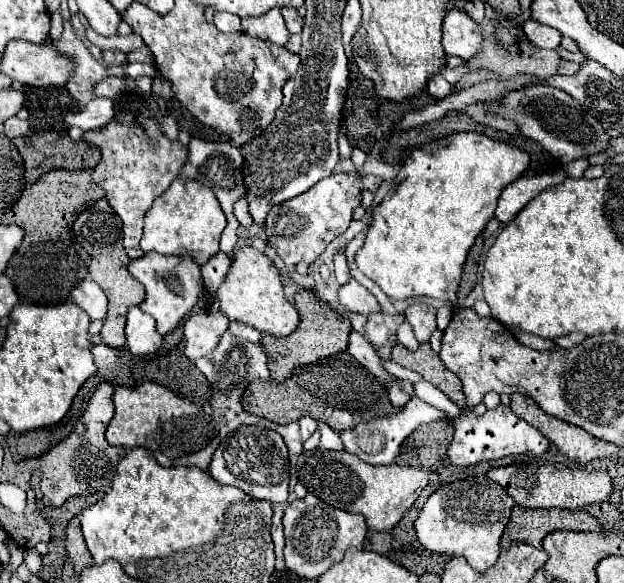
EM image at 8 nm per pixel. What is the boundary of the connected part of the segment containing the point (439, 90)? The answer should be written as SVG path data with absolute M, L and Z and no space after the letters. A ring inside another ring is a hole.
M440 74L440 76L432 76L432 80L428 82L428 88L426 88L434 98L438 98L438 100L442 100L442 98L446 98L446 96L450 96L452 94L452 84Z

